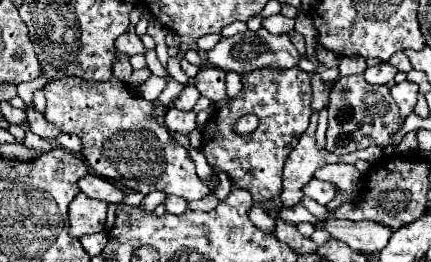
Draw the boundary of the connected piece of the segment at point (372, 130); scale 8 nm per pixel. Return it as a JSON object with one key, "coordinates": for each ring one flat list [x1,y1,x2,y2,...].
{"coordinates":[[362,75,340,77,332,87,328,105,326,149,336,155,346,155,370,145,388,147,392,137,402,129,402,123,404,119,400,117,398,105,386,85,368,85]]}

